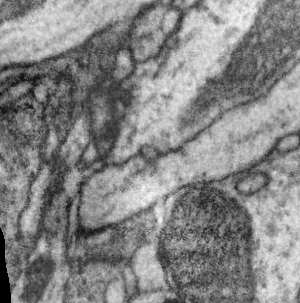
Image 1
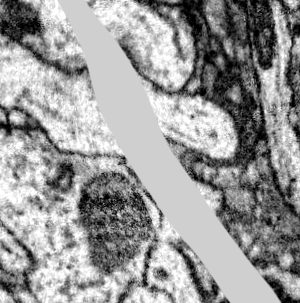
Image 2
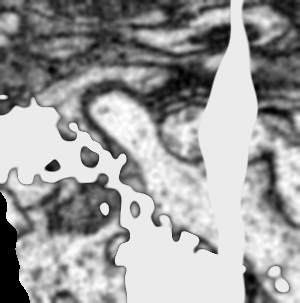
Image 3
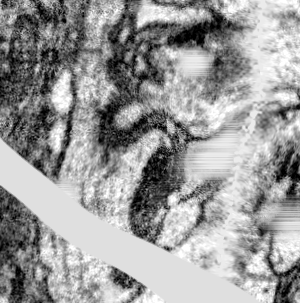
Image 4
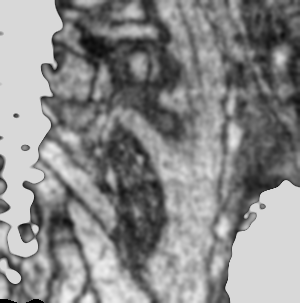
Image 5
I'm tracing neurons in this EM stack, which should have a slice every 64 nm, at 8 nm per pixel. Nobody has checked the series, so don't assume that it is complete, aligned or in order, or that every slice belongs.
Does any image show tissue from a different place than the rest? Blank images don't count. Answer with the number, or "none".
none

